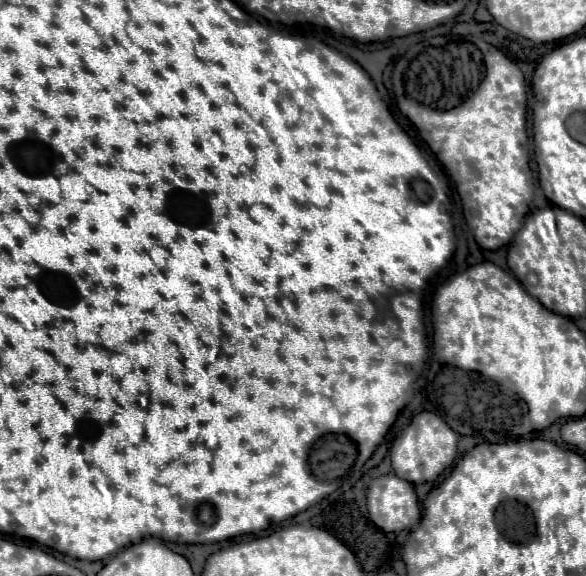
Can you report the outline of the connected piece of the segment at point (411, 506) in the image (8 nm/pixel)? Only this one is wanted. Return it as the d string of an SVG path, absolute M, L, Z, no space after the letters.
M391 474L371 480L367 490L369 518L383 532L409 530L421 520L419 500L411 482Z

